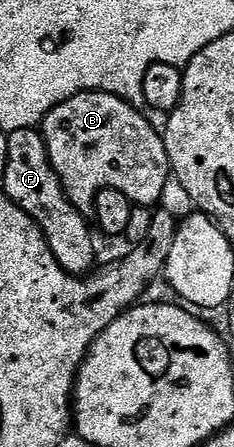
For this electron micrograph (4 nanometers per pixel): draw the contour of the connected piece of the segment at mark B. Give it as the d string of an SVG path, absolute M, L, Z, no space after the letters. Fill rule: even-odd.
M88 92L85 94L78 94L69 100L65 100L57 108L53 108L51 111L49 111L46 118L43 119L41 123L41 133L43 135L43 139L45 140L45 144L47 145L49 160L53 164L53 168L61 180L65 196L71 201L72 204L74 204L74 206L78 208L79 211L83 212L88 208L94 207L97 192L101 192L105 188L113 188L117 192L125 192L127 199L135 206L145 206L151 208L156 204L159 204L154 204L154 202L159 202L162 200L163 193L165 193L167 190L167 178L169 182L169 179L172 177L171 161L165 152L165 144L163 143L162 133L160 133L160 131L157 129L157 126L155 130L154 124L142 114L143 112L144 111L142 109L130 106L128 102L123 102L117 96L113 96L112 94Z

